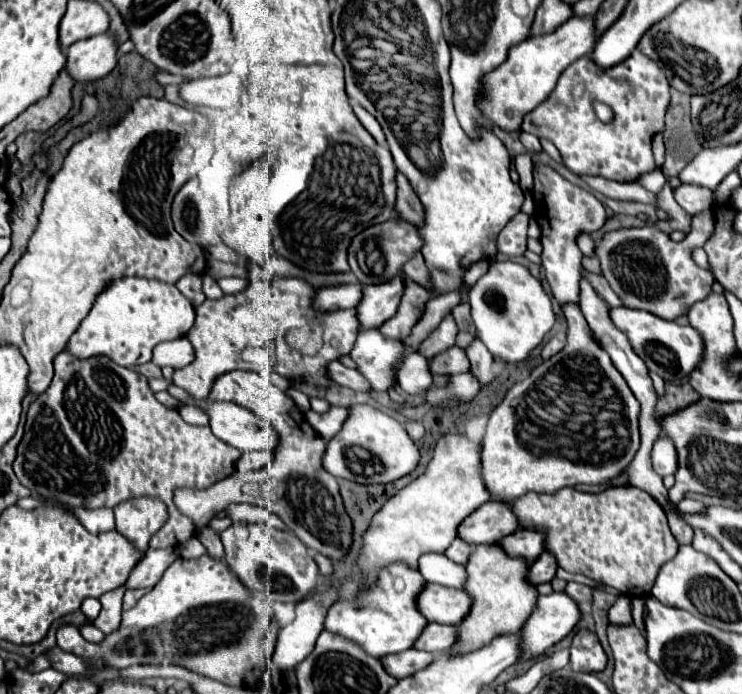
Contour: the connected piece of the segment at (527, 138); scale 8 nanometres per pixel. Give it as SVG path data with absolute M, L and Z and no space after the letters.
M521 132L521 144L523 144L523 146L527 148L527 152L531 152L531 154L537 154L537 152L543 150L541 144L539 144L539 138L533 136L533 134L527 134L527 132Z

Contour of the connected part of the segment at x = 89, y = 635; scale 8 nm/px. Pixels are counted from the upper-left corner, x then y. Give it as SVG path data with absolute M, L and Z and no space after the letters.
M83 624L83 626L81 626L81 636L83 636L87 642L93 642L93 644L99 644L99 642L105 638L105 634L103 634L97 626L93 626L93 624Z

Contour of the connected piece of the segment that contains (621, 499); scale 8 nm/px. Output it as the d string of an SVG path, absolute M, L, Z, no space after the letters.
M615 486L601 494L587 494L575 488L563 488L553 494L529 492L515 498L513 508L521 520L521 526L539 526L539 530L547 530L547 550L557 556L557 562L563 570L585 574L593 580L617 588L627 596L647 596L659 568L677 554L677 540L669 530L661 504L655 502L651 494L635 486Z

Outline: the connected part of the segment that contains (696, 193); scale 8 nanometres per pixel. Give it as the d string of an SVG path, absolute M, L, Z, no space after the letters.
M681 184L675 190L675 200L679 202L681 208L685 208L691 216L707 210L713 206L713 192L709 188L701 186L691 186L691 184Z

